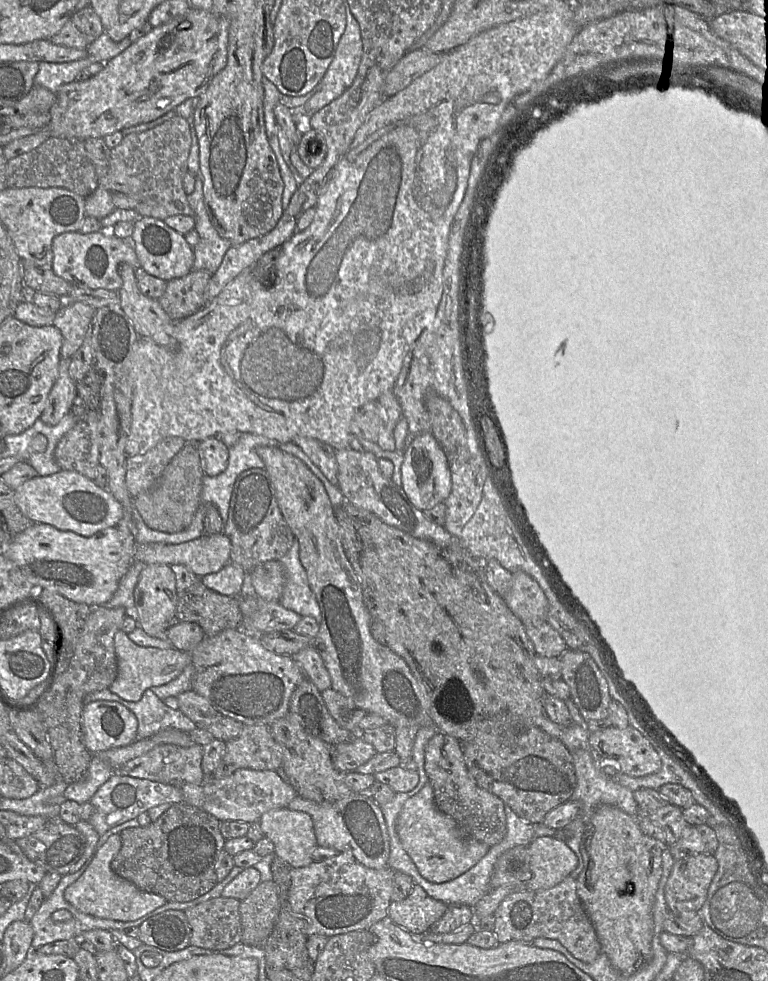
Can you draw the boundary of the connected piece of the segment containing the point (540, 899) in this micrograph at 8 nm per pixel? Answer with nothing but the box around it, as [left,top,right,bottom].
[492,877,601,963]

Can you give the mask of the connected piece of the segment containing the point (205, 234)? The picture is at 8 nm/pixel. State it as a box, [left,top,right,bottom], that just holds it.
[187,99,232,275]

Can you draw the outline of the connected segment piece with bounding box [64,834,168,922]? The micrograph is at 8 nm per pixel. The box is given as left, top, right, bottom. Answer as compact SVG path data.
M111 835L97 849L85 872L66 888L65 900L84 914L123 922L137 920L166 904L168 901L164 897L140 890L130 881L119 877L111 869L111 862L120 849L120 835Z

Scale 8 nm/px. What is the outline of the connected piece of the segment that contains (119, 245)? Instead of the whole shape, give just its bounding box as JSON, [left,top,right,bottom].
[51,229,140,291]

